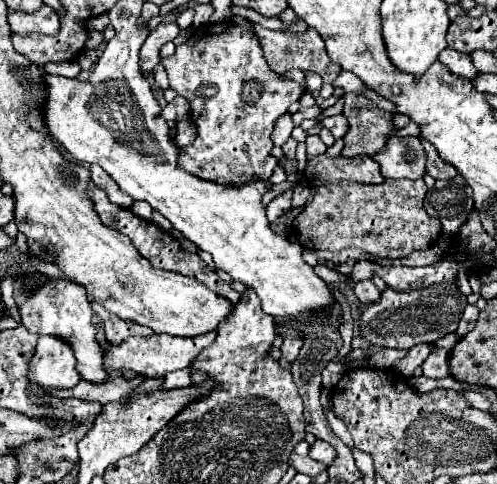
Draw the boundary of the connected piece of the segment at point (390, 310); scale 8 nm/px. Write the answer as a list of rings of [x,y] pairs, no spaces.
[[[433,285],[431,289],[399,293],[395,289],[385,289],[381,301],[375,305],[363,305],[361,313],[361,335],[379,347],[411,349],[417,343],[435,343],[439,337],[453,333],[463,317],[467,301],[459,293],[457,285]]]

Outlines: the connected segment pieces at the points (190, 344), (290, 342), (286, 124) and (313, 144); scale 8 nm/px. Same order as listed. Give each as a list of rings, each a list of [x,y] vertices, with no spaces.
[[[215,331],[199,335],[199,337],[189,337],[189,339],[171,337],[171,335],[153,335],[149,339],[129,337],[123,341],[123,345],[111,345],[109,341],[105,341],[105,343],[101,343],[103,345],[103,369],[107,369],[107,373],[131,369],[131,371],[143,373],[147,377],[163,377],[169,371],[187,369],[189,363],[201,353],[201,349],[205,349],[213,341],[215,341]]]
[[[285,337],[283,345],[281,345],[281,353],[283,357],[293,363],[295,357],[299,357],[299,349],[303,347],[303,339],[291,339],[291,337]]]
[[[285,113],[285,115],[281,115],[281,117],[277,119],[277,123],[275,123],[275,129],[273,129],[273,133],[271,133],[273,143],[275,143],[275,145],[283,145],[283,143],[289,139],[291,131],[293,131],[291,113]]]
[[[309,135],[307,137],[307,157],[317,157],[325,153],[325,143],[317,137],[317,135]]]

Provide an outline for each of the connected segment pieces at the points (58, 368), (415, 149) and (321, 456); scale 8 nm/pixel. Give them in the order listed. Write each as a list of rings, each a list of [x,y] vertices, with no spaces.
[[[41,335],[37,341],[37,351],[31,359],[29,379],[39,387],[41,393],[45,389],[67,389],[79,383],[79,373],[75,369],[75,355],[71,353],[71,345],[67,341],[59,341],[53,335]]]
[[[391,137],[385,149],[373,155],[385,179],[421,179],[425,177],[427,153],[419,137]]]
[[[315,441],[313,445],[311,445],[311,451],[309,451],[309,457],[311,459],[315,459],[315,461],[321,461],[321,463],[325,463],[325,465],[331,465],[331,461],[335,459],[335,449],[329,445],[329,443],[325,443],[325,441]]]

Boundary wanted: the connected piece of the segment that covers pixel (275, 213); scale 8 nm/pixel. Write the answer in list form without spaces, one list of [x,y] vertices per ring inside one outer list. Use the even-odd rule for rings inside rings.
[[[293,189],[281,193],[279,197],[275,197],[275,199],[267,205],[267,219],[269,219],[269,223],[275,223],[275,221],[285,213],[285,209],[289,211],[289,207],[291,207],[291,193],[293,193]]]

